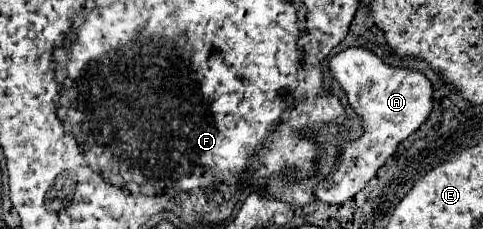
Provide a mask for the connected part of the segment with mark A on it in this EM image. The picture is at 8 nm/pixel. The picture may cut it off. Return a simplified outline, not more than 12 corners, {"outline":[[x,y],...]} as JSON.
{"outline":[[366,48],[328,62],[362,136],[316,184],[350,200],[432,112],[432,84]]}

